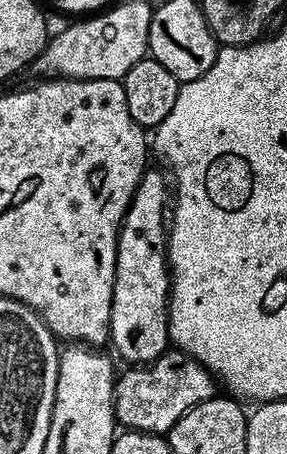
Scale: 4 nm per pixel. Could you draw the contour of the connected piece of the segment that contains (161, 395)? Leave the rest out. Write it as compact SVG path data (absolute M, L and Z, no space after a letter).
M169 350L153 364L128 366L117 375L114 386L114 414L121 429L166 434L196 404L217 395L218 384L211 372L192 356Z

